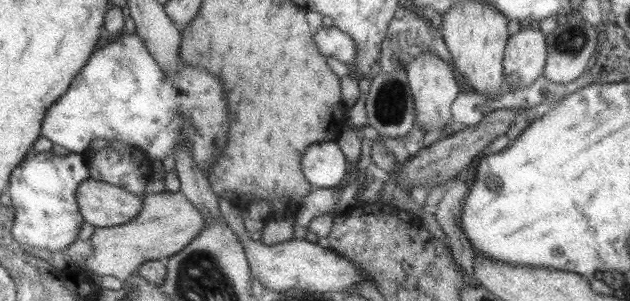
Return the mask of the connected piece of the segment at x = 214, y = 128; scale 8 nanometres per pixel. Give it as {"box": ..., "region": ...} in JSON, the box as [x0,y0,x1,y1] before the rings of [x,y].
{"box":[40,33,226,169],"region":[[[126,33],[114,42],[102,41],[98,45],[84,67],[72,79],[68,89],[44,113],[40,135],[78,155],[90,149],[88,143],[91,139],[117,139],[142,150],[151,161],[162,161],[166,155],[173,158],[175,147],[182,144],[189,151],[193,164],[206,169],[224,147],[226,127],[226,97],[218,79],[187,63],[179,63],[177,73],[166,75],[146,52],[142,40],[135,33]]]}

